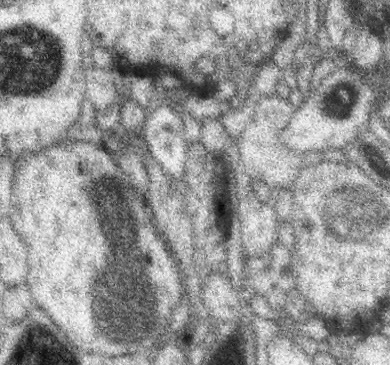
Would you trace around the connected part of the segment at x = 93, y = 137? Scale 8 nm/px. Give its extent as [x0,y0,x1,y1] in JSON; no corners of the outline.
[66,99,107,144]

